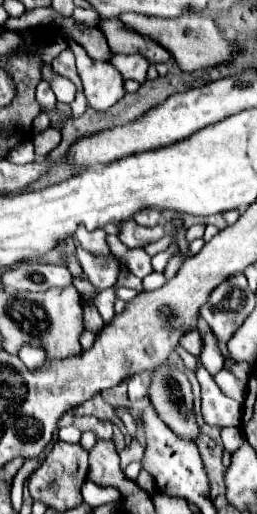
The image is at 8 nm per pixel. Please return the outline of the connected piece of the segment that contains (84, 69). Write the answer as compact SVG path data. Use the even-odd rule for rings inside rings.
M64 35L64 41L76 57L78 77L82 81L88 107L94 111L108 111L124 97L124 79L120 71L110 63L92 61L86 51L76 41L72 41L72 37Z

